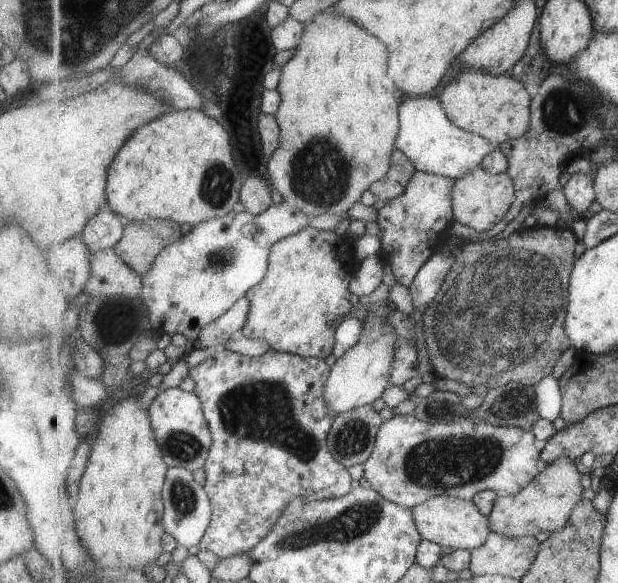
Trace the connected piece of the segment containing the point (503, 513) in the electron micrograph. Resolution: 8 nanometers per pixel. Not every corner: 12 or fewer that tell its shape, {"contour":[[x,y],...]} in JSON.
{"contour":[[560,457],[521,493],[500,496],[492,531],[518,538],[565,529],[583,473]]}

